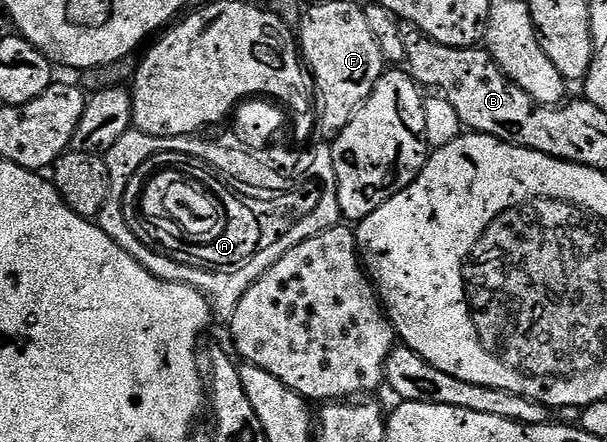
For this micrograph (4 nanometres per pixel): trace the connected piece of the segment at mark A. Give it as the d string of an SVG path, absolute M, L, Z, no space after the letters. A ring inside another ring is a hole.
M131 127L129 132L123 134L116 141L116 146L112 146L112 150L108 150L105 154L104 159L110 175L110 193L104 202L102 213L96 218L96 223L104 230L104 234L108 234L108 238L112 238L112 242L116 242L124 250L128 250L128 254L132 254L132 258L136 258L136 262L143 264L156 278L160 278L164 282L187 284L203 292L210 302L213 315L217 319L219 316L222 322L229 322L236 314L236 306L240 306L240 298L244 298L244 294L248 294L248 286L261 278L277 260L284 258L284 254L288 254L288 250L292 250L292 246L300 246L300 242L304 242L339 223L342 211L338 201L334 154L329 147L318 146L318 157L310 164L310 169L305 174L299 175L297 177L299 180L293 180L290 177L293 175L264 166L255 156L241 147L222 149L218 144L209 144L206 140L198 139L202 138L153 136L144 134L139 128ZM161 152L188 154L191 158L201 158L202 164L204 164L204 182L194 182L186 192L186 194L190 194L188 224L192 230L186 230L182 234L182 241L184 242L184 256L188 256L188 266L184 266L184 262L176 262L164 254L156 254L156 250L144 246L144 242L140 242L140 238L136 238L136 234L128 226L122 213L124 194L132 174L136 174L136 170L140 170L140 166L144 166L144 162L148 162L148 158Z

